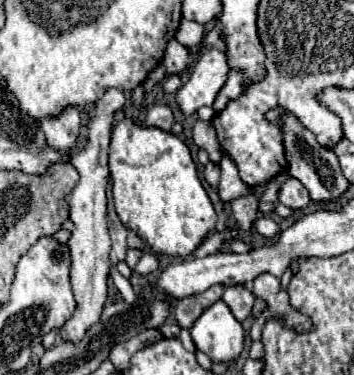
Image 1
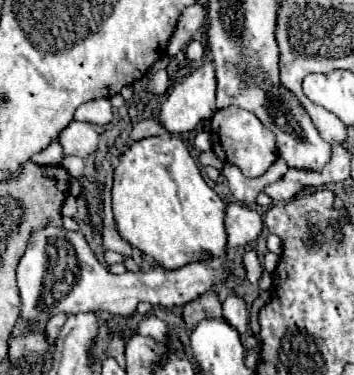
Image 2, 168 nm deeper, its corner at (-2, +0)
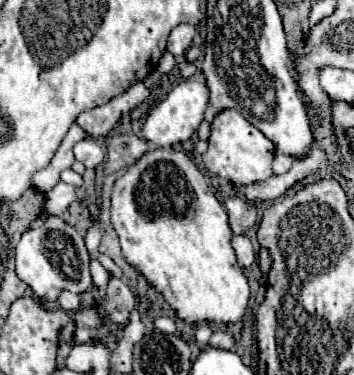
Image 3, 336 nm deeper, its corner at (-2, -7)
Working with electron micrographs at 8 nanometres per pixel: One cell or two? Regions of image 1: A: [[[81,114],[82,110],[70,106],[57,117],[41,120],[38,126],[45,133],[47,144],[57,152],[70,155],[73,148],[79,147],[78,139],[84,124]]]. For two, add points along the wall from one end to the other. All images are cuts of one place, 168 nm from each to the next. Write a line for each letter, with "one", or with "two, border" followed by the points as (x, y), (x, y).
A: one

